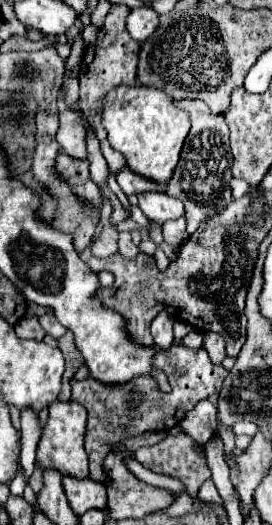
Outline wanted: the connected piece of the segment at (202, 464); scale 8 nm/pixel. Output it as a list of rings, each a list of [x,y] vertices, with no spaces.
[[[187,433],[177,437],[167,435],[153,447],[141,447],[135,451],[135,459],[155,473],[179,479],[184,484],[184,492],[194,498],[198,498],[203,483],[211,479],[205,455],[197,451],[195,439]]]

